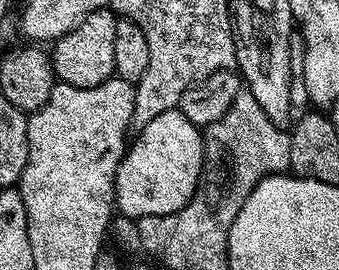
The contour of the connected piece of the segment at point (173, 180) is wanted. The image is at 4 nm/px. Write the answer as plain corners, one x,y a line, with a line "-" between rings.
170,108
165,114
157,114
149,123
138,129
139,137
130,141
129,147
115,171
114,207
124,217
168,216
180,212
199,191
203,179
203,141
204,133
200,125
189,122
179,108

